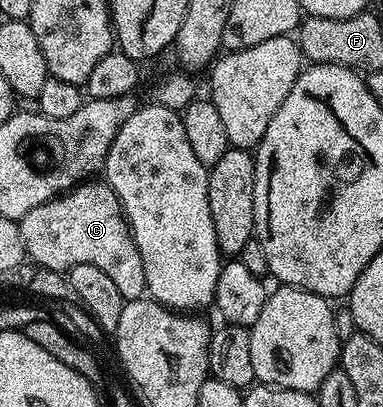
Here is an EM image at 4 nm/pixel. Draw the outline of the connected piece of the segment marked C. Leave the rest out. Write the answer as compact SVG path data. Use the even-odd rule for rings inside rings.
M81 182L75 188L68 189L64 195L55 196L42 206L34 206L34 210L30 210L18 221L27 259L33 260L33 265L61 273L79 264L98 266L98 270L105 272L113 280L114 286L118 286L118 294L122 294L124 301L141 299L148 291L146 270L142 270L142 254L138 254L138 246L128 228L124 211L120 209L118 198L109 184L92 183L96 182Z

